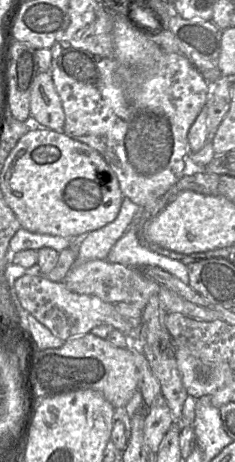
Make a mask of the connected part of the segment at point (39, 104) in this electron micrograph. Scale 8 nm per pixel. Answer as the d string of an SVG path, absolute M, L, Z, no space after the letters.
M40 71L30 96L30 116L44 127L63 132L65 114L50 72Z

